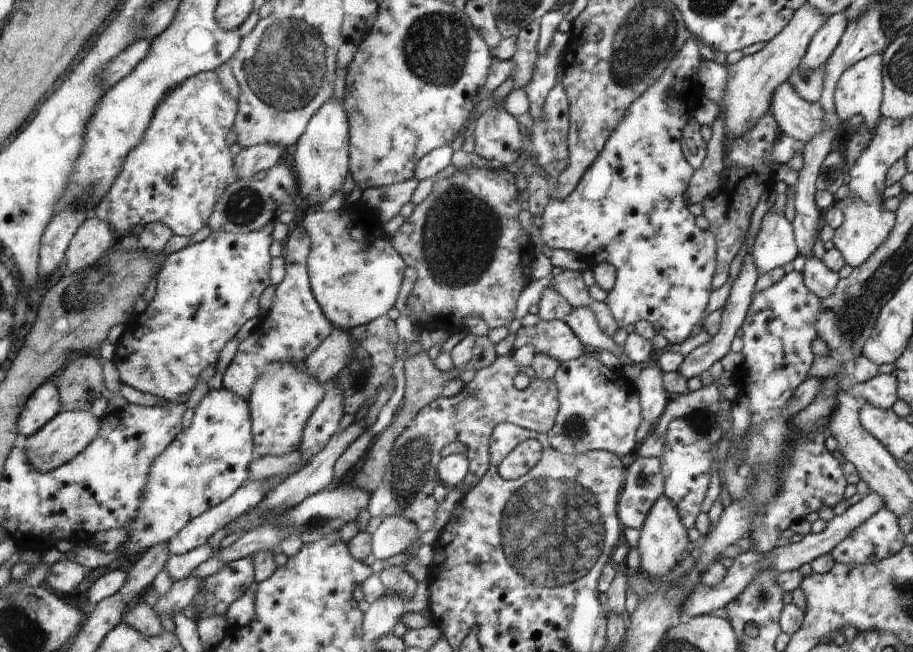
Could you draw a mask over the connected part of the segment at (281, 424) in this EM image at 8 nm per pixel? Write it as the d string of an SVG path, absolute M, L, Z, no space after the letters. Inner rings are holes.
M305 361L270 363L253 386L252 393L248 395L253 442L256 444L255 456L281 457L298 450L309 418L324 400L325 389L326 386L309 373Z

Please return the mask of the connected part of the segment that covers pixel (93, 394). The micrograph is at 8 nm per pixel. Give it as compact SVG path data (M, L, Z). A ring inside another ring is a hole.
M96 354L78 355L74 362L54 379L66 411L88 411L98 398L106 398L115 409L128 406L120 392L113 393L104 386L103 360Z

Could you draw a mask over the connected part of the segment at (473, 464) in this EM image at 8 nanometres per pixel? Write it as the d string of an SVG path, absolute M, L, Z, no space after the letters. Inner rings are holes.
M512 352L509 355L497 355L492 364L479 369L464 388L451 397L438 397L424 405L415 416L415 423L406 427L394 441L386 462L380 488L369 498L369 513L385 521L396 517L406 517L407 523L414 521L421 535L433 528L437 502L432 495L436 462L440 462L440 450L450 442L462 442L466 445L469 460L466 474L466 488L470 490L489 470L489 442L496 426L511 422L519 427L547 434L556 424L560 412L560 398L557 384L552 379L536 376L532 366L519 365ZM524 372L530 378L530 384L519 390L514 386L514 377Z

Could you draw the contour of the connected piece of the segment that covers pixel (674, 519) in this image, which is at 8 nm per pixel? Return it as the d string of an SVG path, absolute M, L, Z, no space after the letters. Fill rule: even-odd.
M662 496L654 504L640 530L637 549L641 572L648 576L655 576L656 578L668 574L684 558L684 550L686 550L686 546L689 546L686 529L680 515L677 513L676 507L669 501L669 498Z

